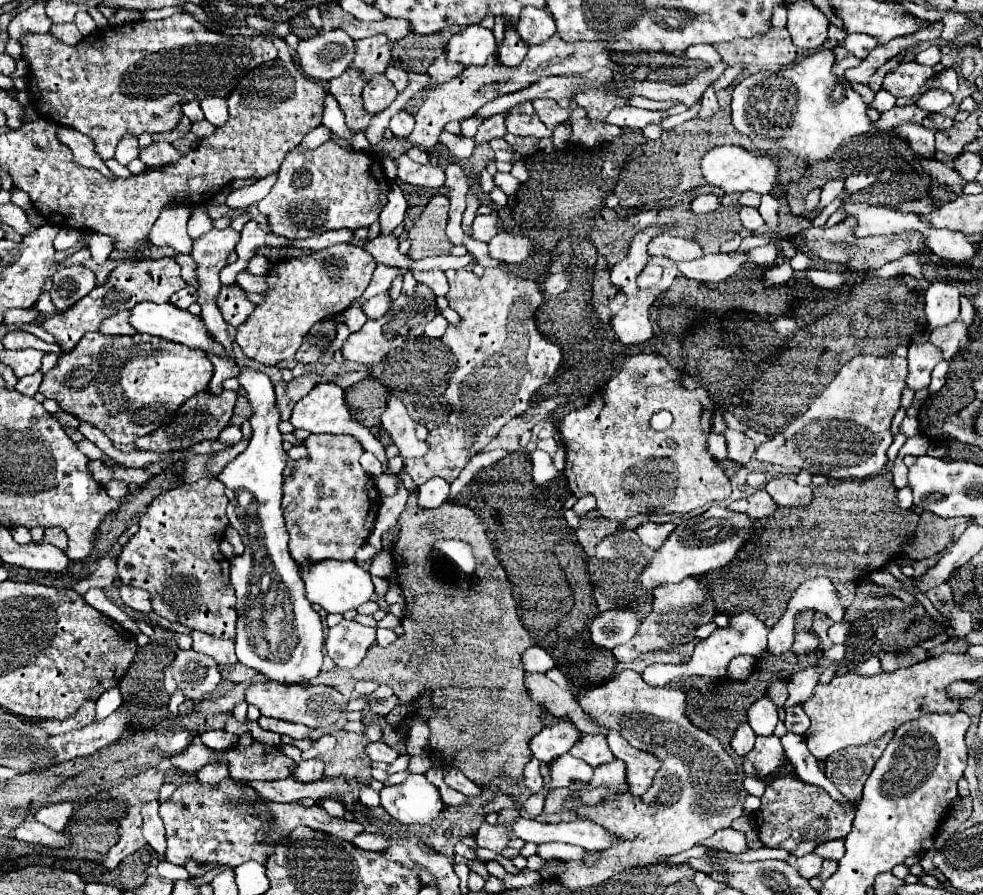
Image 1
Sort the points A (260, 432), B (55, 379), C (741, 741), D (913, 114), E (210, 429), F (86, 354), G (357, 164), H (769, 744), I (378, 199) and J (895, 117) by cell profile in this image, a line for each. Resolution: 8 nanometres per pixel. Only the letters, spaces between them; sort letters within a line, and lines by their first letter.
A
B F
C
D J
E
G I
H

